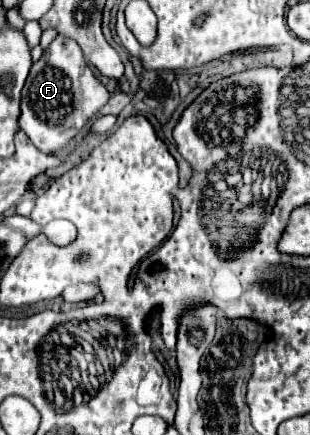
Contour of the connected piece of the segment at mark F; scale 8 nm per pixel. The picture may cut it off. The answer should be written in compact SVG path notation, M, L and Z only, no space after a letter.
M57 35L41 59L33 63L25 81L19 119L21 131L25 131L31 143L43 153L57 153L105 103L107 89L89 69L79 45L65 35Z

